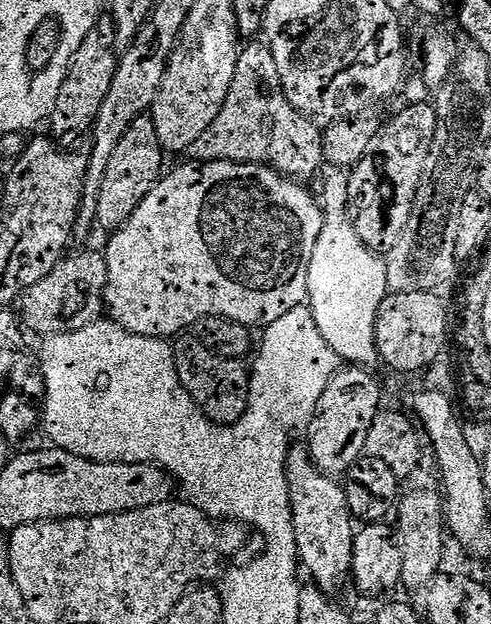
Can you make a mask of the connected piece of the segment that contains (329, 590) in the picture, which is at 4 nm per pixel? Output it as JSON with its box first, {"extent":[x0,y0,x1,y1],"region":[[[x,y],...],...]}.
{"extent":[287,445,357,596],"region":[[[292,445],[287,455],[287,472],[289,482],[289,496],[293,510],[293,523],[296,528],[297,552],[302,569],[311,573],[310,581],[318,586],[328,596],[339,596],[343,585],[348,585],[351,578],[351,565],[353,564],[353,544],[357,533],[356,523],[351,516],[351,509],[347,503],[347,492],[342,485],[339,486],[334,477],[323,474],[313,464],[311,454],[306,445]]]}

